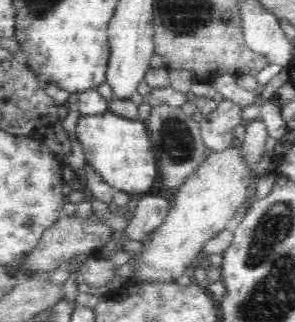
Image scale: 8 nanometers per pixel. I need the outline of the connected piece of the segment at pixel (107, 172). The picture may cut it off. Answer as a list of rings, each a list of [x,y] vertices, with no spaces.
[[[108,110],[100,116],[80,117],[76,136],[86,160],[112,189],[131,195],[148,195],[158,176],[157,159],[142,121],[127,119]]]

